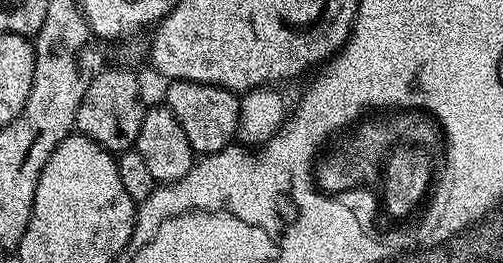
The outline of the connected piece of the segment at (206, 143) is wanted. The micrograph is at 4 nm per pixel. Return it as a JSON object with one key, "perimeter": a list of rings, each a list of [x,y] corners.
{"perimeter":[[[173,80],[166,91],[164,106],[180,121],[180,129],[184,129],[184,137],[188,137],[188,145],[199,156],[214,155],[235,142],[238,134],[237,121],[240,117],[239,96],[227,87],[204,85],[192,81]]]}

